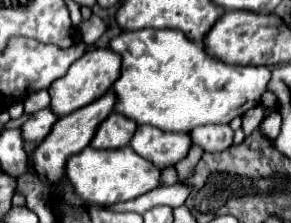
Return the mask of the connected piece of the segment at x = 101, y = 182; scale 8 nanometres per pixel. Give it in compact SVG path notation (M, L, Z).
M86 147L66 161L66 177L74 193L82 197L86 205L114 205L118 201L136 199L154 189L160 181L160 171L156 171L154 165L144 161L130 147L108 151Z

